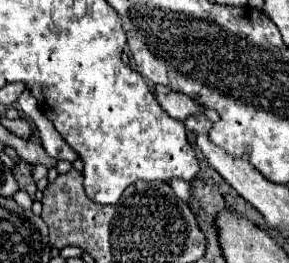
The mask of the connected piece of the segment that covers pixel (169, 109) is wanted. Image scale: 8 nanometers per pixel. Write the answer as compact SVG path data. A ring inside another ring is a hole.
M155 85L153 95L155 95L157 103L161 105L161 109L163 109L169 117L173 117L173 119L185 121L189 115L193 115L193 113L197 113L197 111L205 111L207 117L209 117L213 123L219 121L217 111L205 109L205 107L201 107L197 101L193 101L191 97L187 97L187 95L183 95L183 93L177 93L177 91L171 91L171 89L163 87L163 85Z

